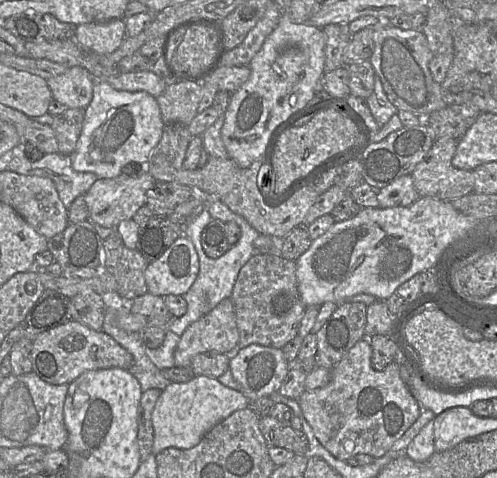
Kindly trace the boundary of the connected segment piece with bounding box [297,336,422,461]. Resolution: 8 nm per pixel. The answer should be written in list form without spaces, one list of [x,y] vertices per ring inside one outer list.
[[[365,336],[331,369],[331,379],[326,386],[305,390],[297,400],[316,438],[339,460],[347,461],[357,454],[382,457],[417,420],[422,411],[420,404],[400,376],[398,363],[392,361],[384,370],[377,371],[372,367],[371,356],[372,348],[369,338]]]

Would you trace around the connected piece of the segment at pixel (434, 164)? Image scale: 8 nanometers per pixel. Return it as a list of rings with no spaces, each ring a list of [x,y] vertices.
[[[437,139],[425,158],[411,173],[416,191],[420,197],[454,200],[473,192],[472,171],[455,168],[452,158],[458,140]]]

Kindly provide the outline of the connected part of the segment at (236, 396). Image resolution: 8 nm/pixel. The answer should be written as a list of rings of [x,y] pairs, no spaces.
[[[195,376],[186,383],[170,383],[160,394],[152,413],[154,443],[152,454],[157,456],[167,448],[190,449],[217,424],[237,410],[249,406],[241,392],[223,385],[217,378]]]

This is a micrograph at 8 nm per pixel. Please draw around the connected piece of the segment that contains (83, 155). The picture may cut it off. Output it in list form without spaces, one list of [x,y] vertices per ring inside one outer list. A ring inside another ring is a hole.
[[[94,79],[93,98],[85,109],[84,123],[71,163],[78,172],[94,173],[98,179],[115,178],[122,173],[122,168],[132,162],[146,164],[153,149],[161,140],[165,123],[160,107],[154,96],[145,91],[120,91],[108,82]]]

